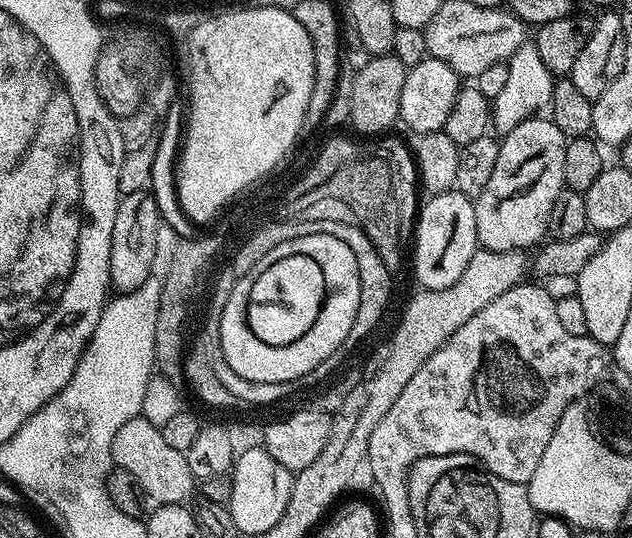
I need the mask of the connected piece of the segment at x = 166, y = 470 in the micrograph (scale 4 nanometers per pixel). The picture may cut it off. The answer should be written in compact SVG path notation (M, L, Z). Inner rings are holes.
M141 415L122 425L111 446L111 457L118 468L133 475L140 492L154 504L184 505L196 494L197 478L189 467L187 454L169 447L162 430Z

